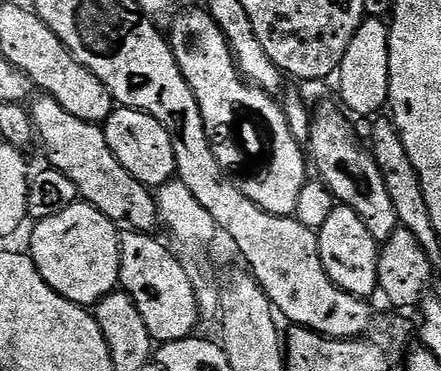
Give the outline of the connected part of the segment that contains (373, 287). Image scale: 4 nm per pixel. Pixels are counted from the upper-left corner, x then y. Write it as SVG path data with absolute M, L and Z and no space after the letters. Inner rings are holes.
M337 205L334 213L330 213L330 218L326 220L326 225L320 227L318 238L324 272L334 285L358 299L367 300L368 295L377 294L380 247L376 239L370 237L370 229L366 229L363 217L354 213L354 209Z

